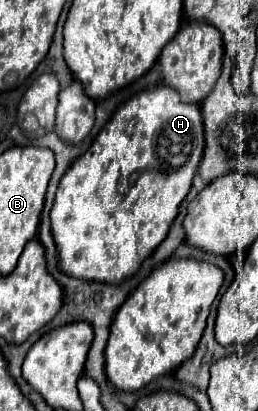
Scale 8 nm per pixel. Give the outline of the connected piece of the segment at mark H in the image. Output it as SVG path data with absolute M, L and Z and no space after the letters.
M169 86L135 94L117 108L91 148L63 174L51 208L51 232L57 244L57 268L81 280L121 284L165 240L179 204L187 196L203 156L203 118L197 104L181 102Z

